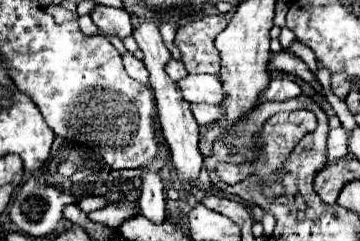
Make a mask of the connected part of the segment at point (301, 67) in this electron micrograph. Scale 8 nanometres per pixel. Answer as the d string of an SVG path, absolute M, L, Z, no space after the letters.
M279 52L273 56L273 62L271 62L271 68L275 70L281 70L285 74L293 74L305 82L309 82L311 86L319 88L319 82L313 78L311 70L307 68L307 64L299 58L299 56L293 56L293 54L287 54L287 52Z

